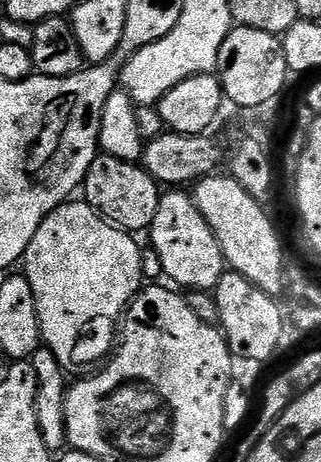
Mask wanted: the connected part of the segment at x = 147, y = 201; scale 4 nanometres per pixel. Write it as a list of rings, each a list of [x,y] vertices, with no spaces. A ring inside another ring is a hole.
[[[98,154],[95,162],[91,162],[91,170],[87,170],[85,175],[84,192],[84,203],[90,204],[110,224],[115,224],[130,234],[144,233],[153,225],[155,210],[162,198],[157,181],[144,167],[104,154]]]

